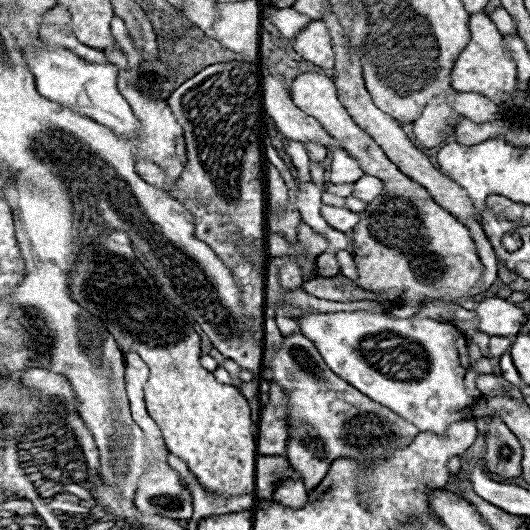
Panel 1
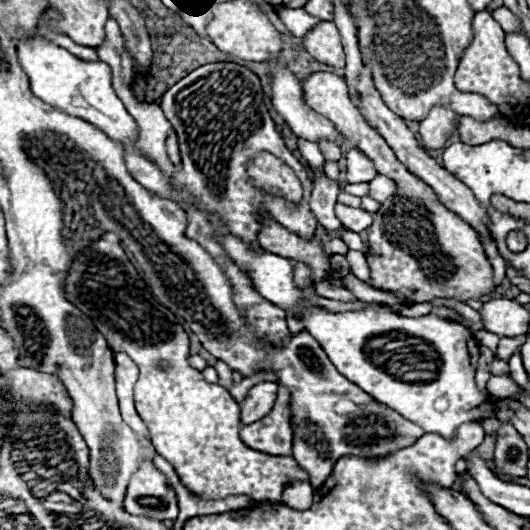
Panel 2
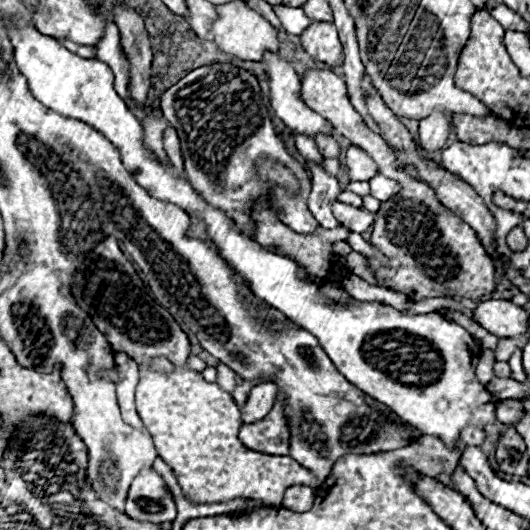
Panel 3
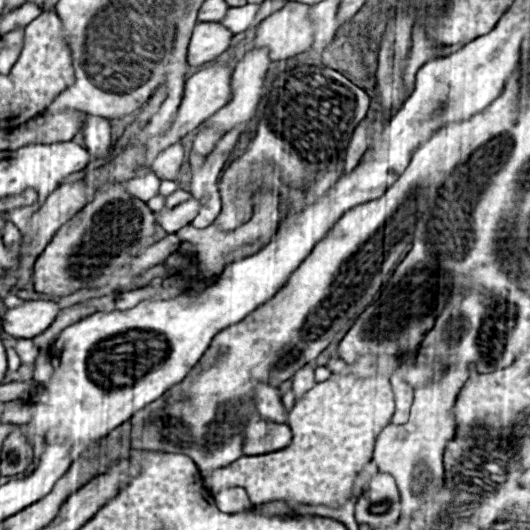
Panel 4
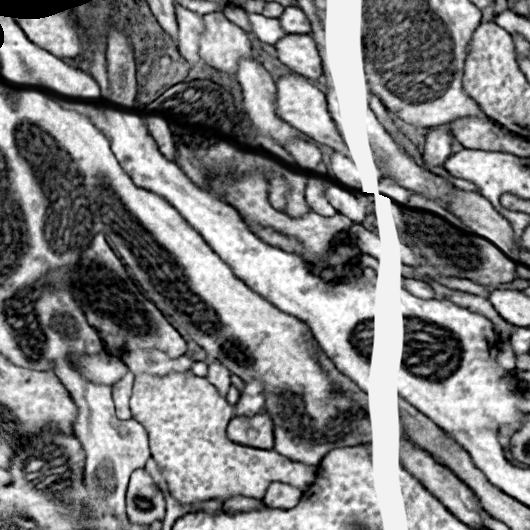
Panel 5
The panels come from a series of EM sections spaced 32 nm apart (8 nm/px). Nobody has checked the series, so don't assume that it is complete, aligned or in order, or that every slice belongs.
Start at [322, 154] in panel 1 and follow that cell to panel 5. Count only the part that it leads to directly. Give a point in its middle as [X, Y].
[307, 153]

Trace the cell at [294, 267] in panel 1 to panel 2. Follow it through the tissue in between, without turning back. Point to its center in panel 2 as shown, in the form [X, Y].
[303, 275]

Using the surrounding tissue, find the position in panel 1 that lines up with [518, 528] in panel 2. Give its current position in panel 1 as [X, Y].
[513, 528]

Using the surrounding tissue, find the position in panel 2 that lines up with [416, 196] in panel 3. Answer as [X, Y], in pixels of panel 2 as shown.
[416, 196]

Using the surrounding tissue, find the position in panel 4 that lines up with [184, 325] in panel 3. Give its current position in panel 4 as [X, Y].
[345, 325]

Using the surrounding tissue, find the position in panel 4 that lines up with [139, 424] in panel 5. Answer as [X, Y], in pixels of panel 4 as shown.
[384, 429]

